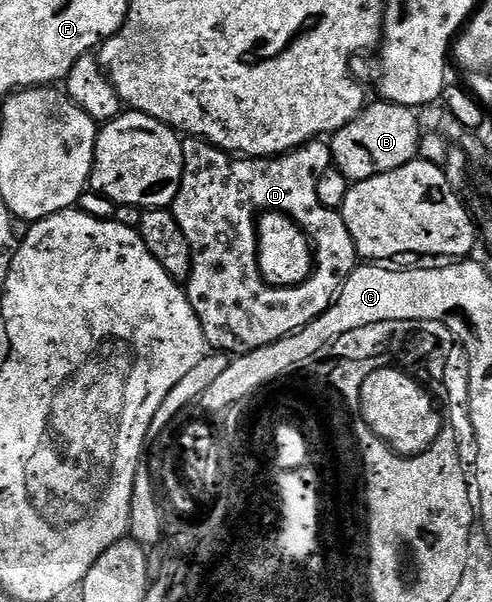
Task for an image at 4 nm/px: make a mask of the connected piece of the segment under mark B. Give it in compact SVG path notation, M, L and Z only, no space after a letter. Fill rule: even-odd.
M376 100L373 106L372 103L365 105L358 117L331 135L330 145L335 169L342 171L349 183L354 183L417 161L422 127L416 114L417 111L411 106L383 100Z

